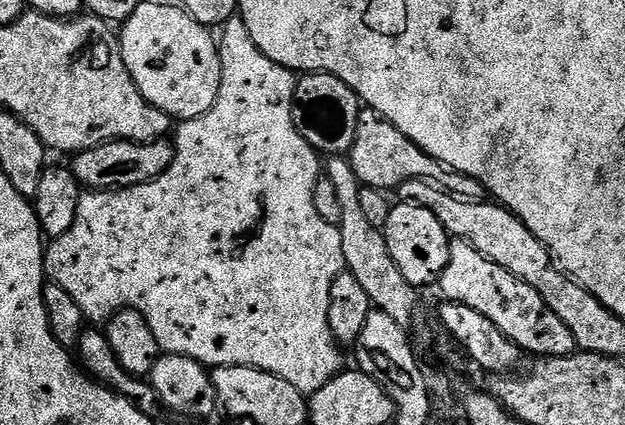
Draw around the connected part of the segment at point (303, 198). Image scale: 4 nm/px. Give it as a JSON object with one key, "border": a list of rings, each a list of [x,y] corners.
{"border":[[[239,17],[228,19],[219,28],[218,46],[222,65],[218,97],[211,109],[202,117],[183,120],[175,128],[176,156],[170,169],[166,169],[166,173],[162,173],[154,181],[142,185],[103,191],[85,190],[78,201],[78,217],[74,217],[74,225],[70,225],[70,229],[66,229],[62,237],[47,244],[44,253],[44,273],[51,282],[62,285],[62,289],[66,289],[66,293],[70,293],[74,301],[78,301],[78,309],[82,309],[85,320],[92,322],[93,319],[96,322],[93,324],[103,324],[112,318],[115,311],[129,307],[142,313],[142,317],[146,317],[146,325],[150,325],[154,338],[165,355],[194,357],[209,369],[218,367],[262,369],[266,373],[282,377],[282,381],[290,381],[294,389],[310,397],[342,370],[340,364],[342,347],[330,333],[330,285],[334,277],[338,277],[338,273],[345,270],[342,233],[337,224],[322,221],[322,217],[318,217],[318,209],[314,209],[314,189],[322,177],[322,159],[296,132],[292,120],[292,102],[297,76],[290,69],[270,61],[270,57],[266,57],[266,53],[262,53],[262,49],[254,45],[250,29],[246,29],[243,19]]]}

